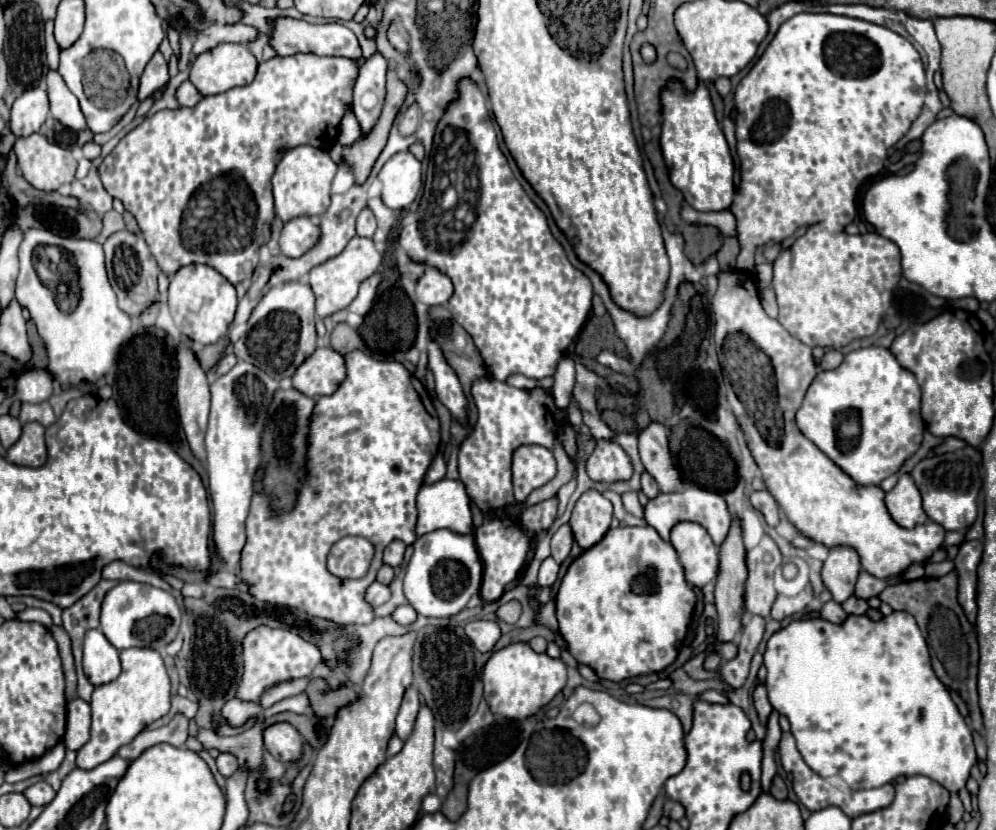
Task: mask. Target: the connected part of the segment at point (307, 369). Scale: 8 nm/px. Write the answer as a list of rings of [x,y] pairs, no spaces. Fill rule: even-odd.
[[[318,348],[296,368],[292,374],[292,386],[310,398],[316,398],[336,392],[344,376],[344,356],[332,348]]]

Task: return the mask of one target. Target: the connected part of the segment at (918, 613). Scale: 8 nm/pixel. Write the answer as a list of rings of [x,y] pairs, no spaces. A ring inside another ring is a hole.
[[[950,572],[942,578],[920,578],[910,582],[898,582],[896,586],[886,588],[880,592],[880,600],[890,604],[894,610],[910,612],[918,626],[926,634],[928,614],[932,612],[932,606],[956,606],[956,610],[962,614],[962,608],[956,600],[956,572]]]

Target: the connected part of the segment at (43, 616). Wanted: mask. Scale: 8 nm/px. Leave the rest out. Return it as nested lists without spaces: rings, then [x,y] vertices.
[[[26,608],[24,612],[18,614],[20,620],[26,620],[26,622],[38,622],[38,624],[44,624],[46,628],[52,626],[52,618],[46,610],[40,610],[40,608]]]

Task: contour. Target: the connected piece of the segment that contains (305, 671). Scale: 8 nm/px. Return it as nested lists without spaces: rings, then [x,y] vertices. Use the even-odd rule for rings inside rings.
[[[258,626],[242,638],[244,672],[236,690],[236,698],[246,700],[246,702],[258,702],[264,690],[272,688],[278,682],[286,682],[294,678],[308,678],[320,662],[322,662],[322,654],[316,644],[300,638],[298,634],[290,630]]]

